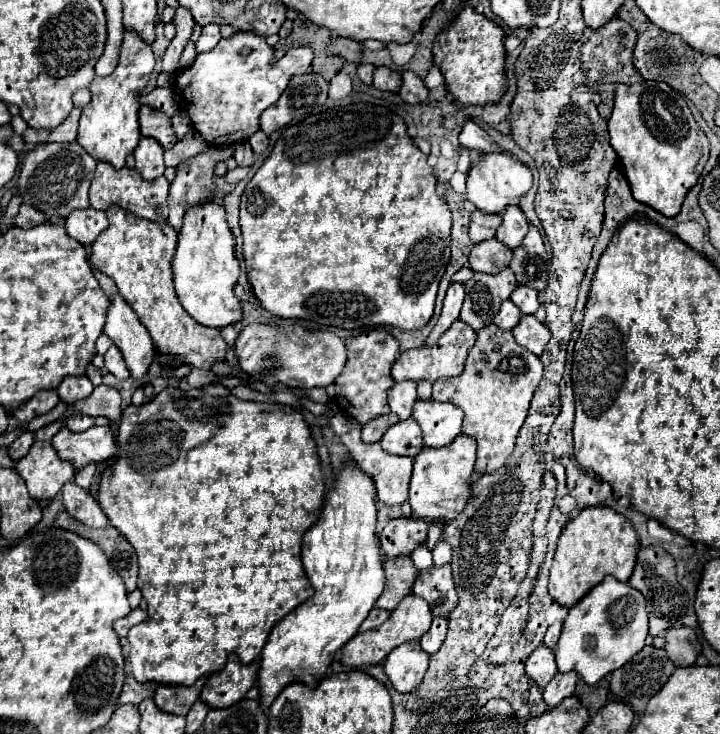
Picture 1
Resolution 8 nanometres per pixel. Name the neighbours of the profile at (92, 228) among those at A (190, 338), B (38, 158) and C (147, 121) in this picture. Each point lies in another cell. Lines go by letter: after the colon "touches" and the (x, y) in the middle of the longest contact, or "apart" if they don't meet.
A: touches (103, 230)
B: touches (76, 209)
C: apart

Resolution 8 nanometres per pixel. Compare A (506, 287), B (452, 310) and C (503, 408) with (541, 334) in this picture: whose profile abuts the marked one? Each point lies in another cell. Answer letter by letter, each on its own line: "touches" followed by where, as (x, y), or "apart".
A: apart
B: apart
C: touches (523, 345)

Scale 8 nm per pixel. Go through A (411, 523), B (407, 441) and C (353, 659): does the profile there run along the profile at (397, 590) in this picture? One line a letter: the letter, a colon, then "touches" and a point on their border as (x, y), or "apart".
A: touches (396, 555)
B: apart
C: touches (399, 602)

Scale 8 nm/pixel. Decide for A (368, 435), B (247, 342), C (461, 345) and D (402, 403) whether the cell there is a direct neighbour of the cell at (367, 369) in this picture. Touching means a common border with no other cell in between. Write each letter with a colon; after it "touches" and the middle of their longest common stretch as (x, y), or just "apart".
A: touches (376, 416)
B: touches (345, 361)
C: touches (391, 367)
D: touches (386, 396)

